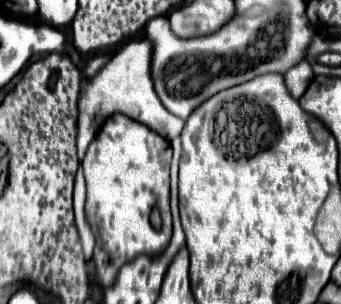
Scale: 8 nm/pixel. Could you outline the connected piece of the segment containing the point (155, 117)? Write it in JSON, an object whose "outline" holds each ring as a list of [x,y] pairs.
{"outline":[[[146,38],[142,40],[134,40],[128,42],[126,46],[122,46],[114,58],[94,76],[90,78],[88,86],[84,92],[80,92],[80,100],[78,100],[78,108],[80,108],[80,116],[78,116],[78,156],[80,160],[86,154],[88,144],[92,142],[92,138],[96,136],[96,132],[100,130],[102,122],[120,112],[126,114],[142,124],[148,124],[152,130],[156,130],[158,134],[162,134],[166,140],[172,140],[174,136],[178,136],[184,128],[184,120],[170,114],[162,102],[158,100],[156,92],[152,90],[152,78],[150,78],[150,42]]]}

